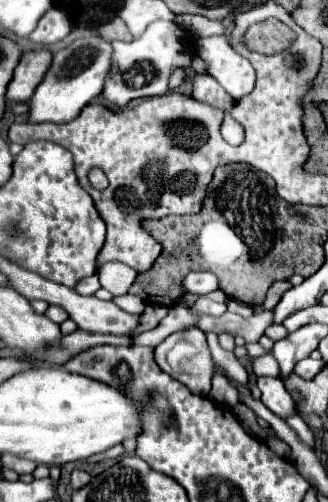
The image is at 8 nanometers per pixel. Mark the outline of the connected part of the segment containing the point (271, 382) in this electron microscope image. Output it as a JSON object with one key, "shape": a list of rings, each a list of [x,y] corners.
{"shape":[[[259,377],[257,379],[257,387],[261,389],[261,401],[281,419],[289,417],[289,413],[293,413],[293,399],[287,393],[283,381],[279,377]]]}

